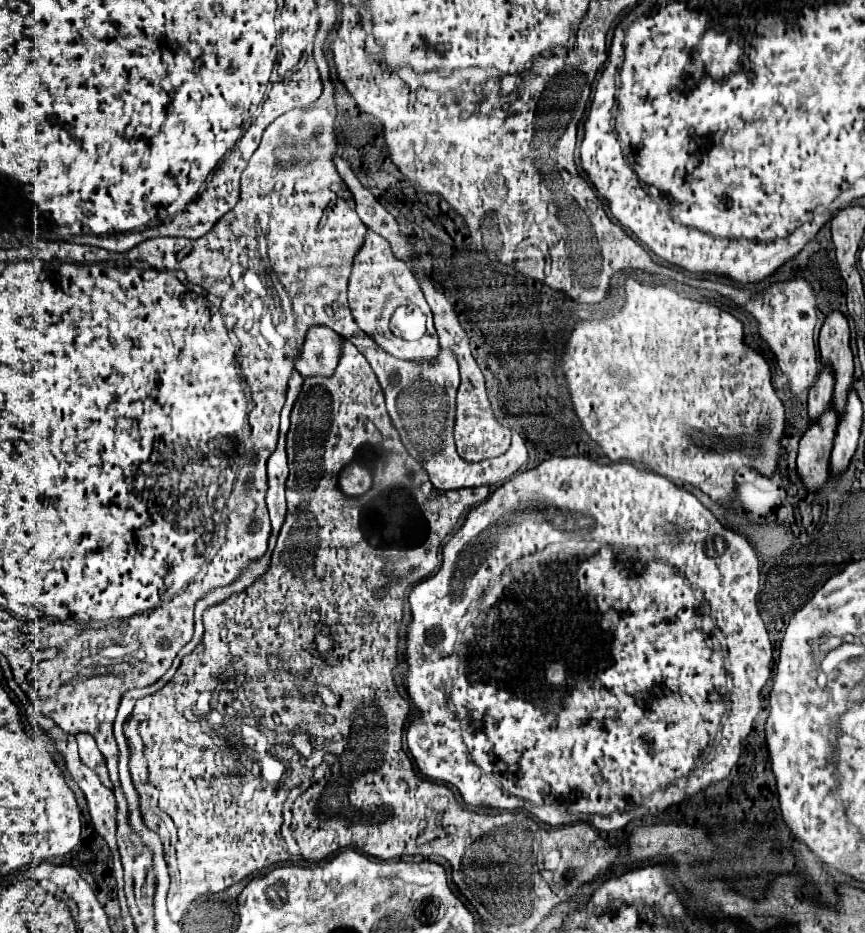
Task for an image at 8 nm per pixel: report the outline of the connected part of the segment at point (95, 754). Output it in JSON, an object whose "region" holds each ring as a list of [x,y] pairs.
{"region":[[[83,732],[77,734],[77,746],[79,746],[79,758],[85,766],[89,766],[97,776],[99,780],[103,782],[103,786],[107,788],[113,788],[111,780],[109,780],[109,774],[107,774],[107,766],[105,766],[105,760],[103,760],[103,754],[99,752],[95,740]]]}

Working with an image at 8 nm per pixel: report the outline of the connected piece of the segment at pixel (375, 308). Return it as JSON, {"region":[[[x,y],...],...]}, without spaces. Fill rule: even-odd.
{"region":[[[367,230],[363,246],[353,260],[349,276],[349,308],[357,326],[387,354],[417,364],[437,360],[441,350],[439,336],[423,290],[407,264],[393,254],[389,242],[373,230]]]}

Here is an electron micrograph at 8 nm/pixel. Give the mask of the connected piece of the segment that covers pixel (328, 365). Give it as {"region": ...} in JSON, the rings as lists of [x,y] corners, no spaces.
{"region":[[[313,326],[307,332],[303,356],[299,356],[297,372],[303,378],[311,376],[333,376],[341,358],[343,338],[323,326]]]}

